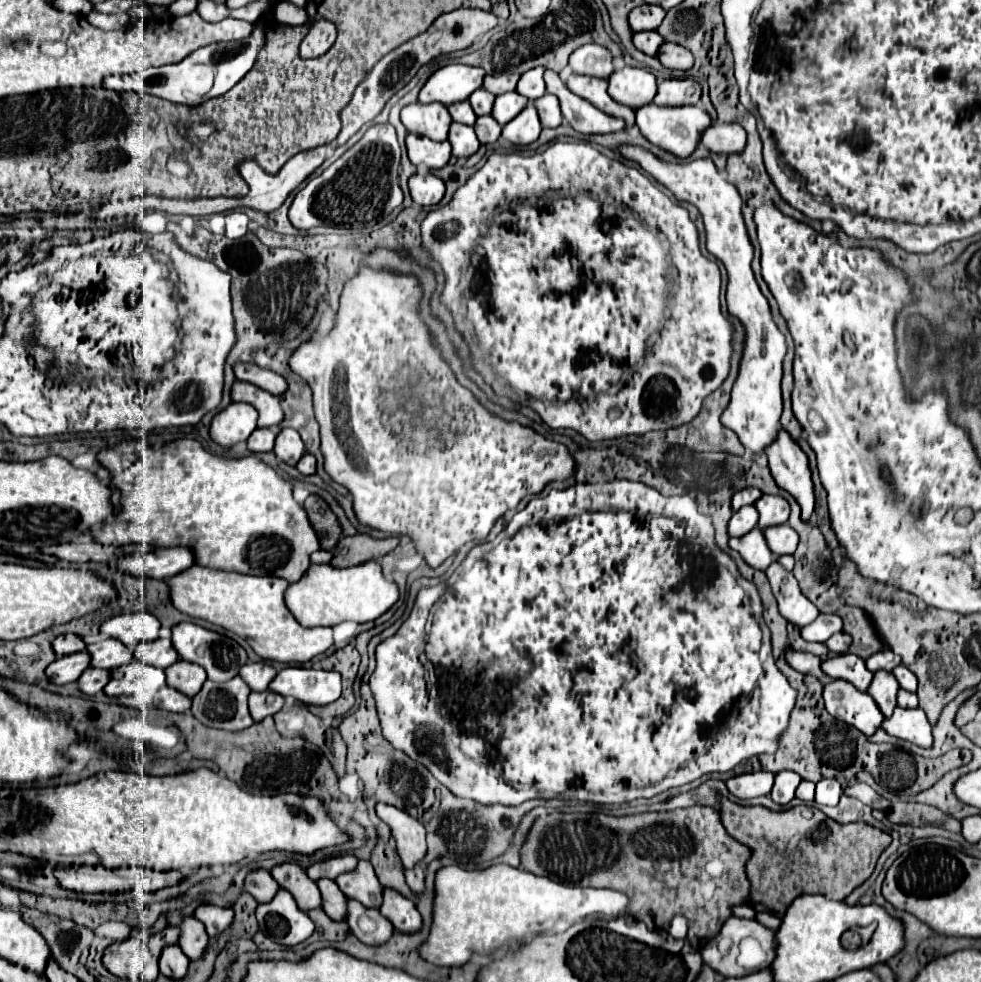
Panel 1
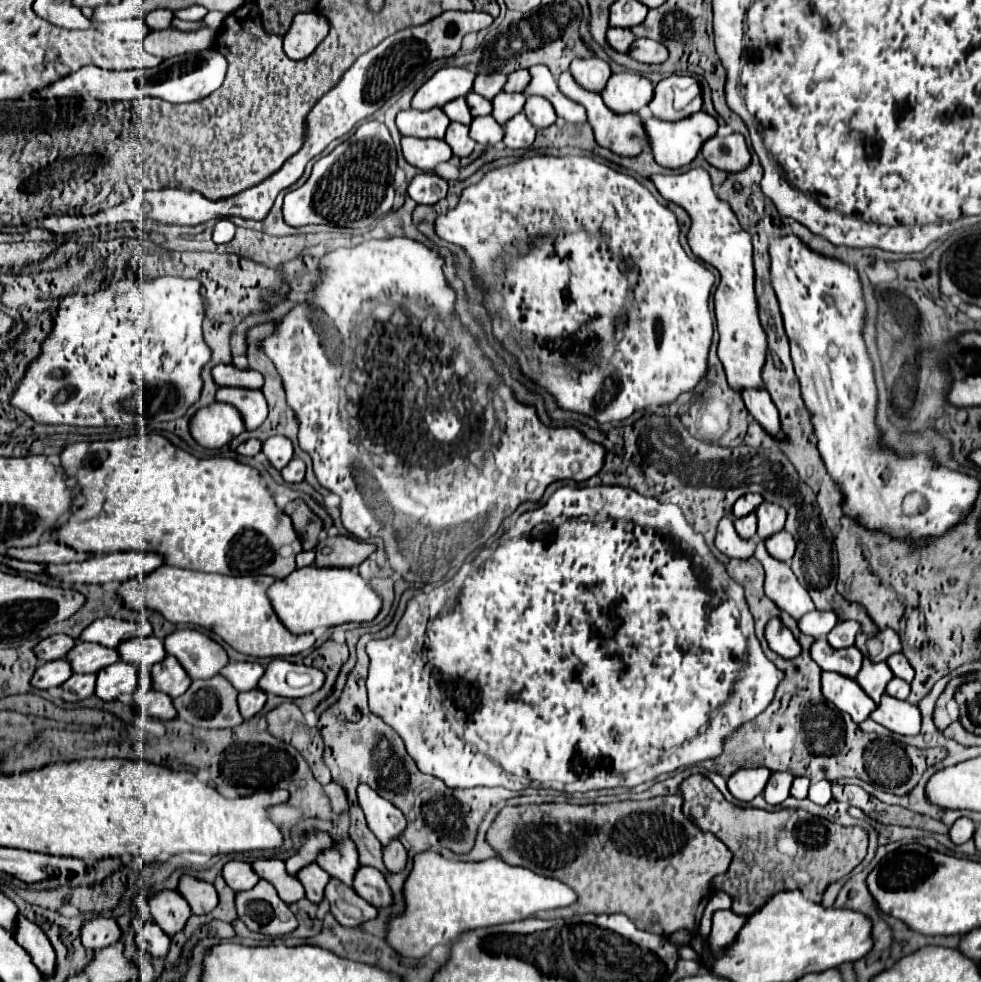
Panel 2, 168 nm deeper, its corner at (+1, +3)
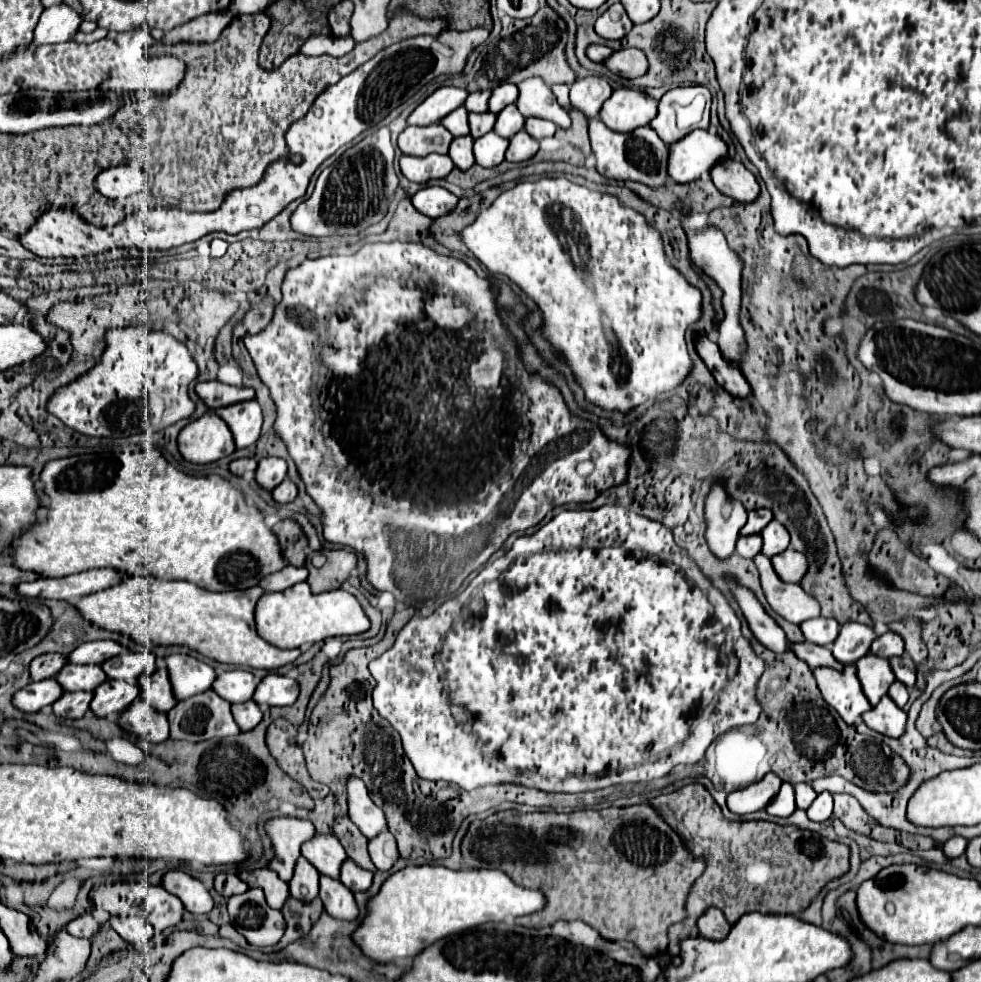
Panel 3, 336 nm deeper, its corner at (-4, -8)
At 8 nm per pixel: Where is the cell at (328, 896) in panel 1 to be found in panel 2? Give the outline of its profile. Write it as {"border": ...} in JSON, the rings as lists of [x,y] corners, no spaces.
{"border":[[[309,864],[307,868],[303,868],[297,874],[297,878],[305,888],[305,898],[309,898],[315,904],[325,898],[325,886],[331,880],[331,876],[325,874],[325,870],[321,870],[317,864]]]}

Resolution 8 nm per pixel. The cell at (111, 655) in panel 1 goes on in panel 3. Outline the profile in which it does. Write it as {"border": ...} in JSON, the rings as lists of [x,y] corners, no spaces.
{"border":[[[66,663],[56,675],[56,681],[62,685],[64,693],[94,691],[104,679],[106,679],[106,675],[102,673],[100,665],[72,665],[72,663]]]}

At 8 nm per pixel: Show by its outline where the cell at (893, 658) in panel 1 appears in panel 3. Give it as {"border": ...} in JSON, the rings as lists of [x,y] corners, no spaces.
{"border":[[[888,631],[888,633],[880,635],[880,637],[872,643],[870,653],[876,653],[876,655],[886,657],[886,659],[890,659],[890,657],[894,657],[894,655],[902,655],[902,653],[904,653],[904,641],[902,641],[902,637],[900,637],[898,633]]]}

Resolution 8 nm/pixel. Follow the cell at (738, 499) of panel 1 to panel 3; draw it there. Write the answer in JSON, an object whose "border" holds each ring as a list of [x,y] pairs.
{"border":[[[754,509],[748,513],[748,521],[746,525],[742,527],[740,535],[754,535],[754,533],[760,533],[770,521],[772,521],[772,513],[770,509]]]}

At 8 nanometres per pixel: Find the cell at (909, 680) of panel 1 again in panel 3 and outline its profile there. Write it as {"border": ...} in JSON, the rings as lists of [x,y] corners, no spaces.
{"border":[[[904,653],[902,657],[892,657],[890,665],[894,669],[896,679],[902,681],[908,689],[912,689],[916,683],[916,663],[912,661],[912,657],[908,653]]]}

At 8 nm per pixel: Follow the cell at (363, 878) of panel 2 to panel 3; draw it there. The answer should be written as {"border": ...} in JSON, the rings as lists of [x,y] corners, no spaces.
{"border":[[[346,859],[342,863],[342,875],[340,881],[350,889],[350,891],[366,891],[372,883],[372,873],[358,867],[352,859]]]}

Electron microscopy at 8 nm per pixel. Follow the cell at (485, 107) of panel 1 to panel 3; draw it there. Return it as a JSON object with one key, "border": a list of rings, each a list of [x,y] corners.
{"border":[[[486,111],[486,113],[470,113],[468,115],[468,123],[470,123],[470,135],[474,139],[486,135],[488,131],[492,131],[494,123],[496,123],[496,115]]]}

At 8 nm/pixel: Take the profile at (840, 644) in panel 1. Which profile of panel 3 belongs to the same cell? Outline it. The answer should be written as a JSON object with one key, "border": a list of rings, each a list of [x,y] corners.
{"border":[[[844,623],[838,639],[834,641],[834,657],[840,663],[856,663],[870,651],[870,643],[876,639],[872,627],[862,623]]]}

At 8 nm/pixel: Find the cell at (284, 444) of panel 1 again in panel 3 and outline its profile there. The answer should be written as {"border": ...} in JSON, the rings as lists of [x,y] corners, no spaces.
{"border":[[[264,457],[258,461],[258,469],[256,469],[256,483],[266,489],[272,491],[280,481],[284,481],[286,477],[286,461],[278,459],[278,457]]]}

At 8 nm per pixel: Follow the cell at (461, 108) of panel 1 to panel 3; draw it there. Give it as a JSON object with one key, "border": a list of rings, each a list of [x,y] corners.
{"border":[[[464,107],[454,109],[452,113],[448,113],[442,121],[440,121],[454,137],[458,135],[468,135],[470,127],[468,127],[468,111]]]}

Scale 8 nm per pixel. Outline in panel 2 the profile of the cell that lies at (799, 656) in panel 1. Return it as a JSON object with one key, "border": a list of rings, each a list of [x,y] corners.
{"border":[[[779,618],[769,620],[767,628],[765,628],[765,638],[769,642],[769,648],[773,652],[777,652],[781,658],[789,660],[789,658],[797,658],[797,654],[801,654],[801,646],[799,642],[793,638],[791,630],[785,628],[781,624]]]}

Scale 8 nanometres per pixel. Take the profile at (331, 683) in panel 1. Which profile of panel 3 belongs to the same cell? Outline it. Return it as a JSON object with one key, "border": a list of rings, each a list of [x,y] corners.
{"border":[[[266,675],[252,697],[258,705],[292,705],[298,699],[298,683],[294,679],[282,677],[282,675]]]}

